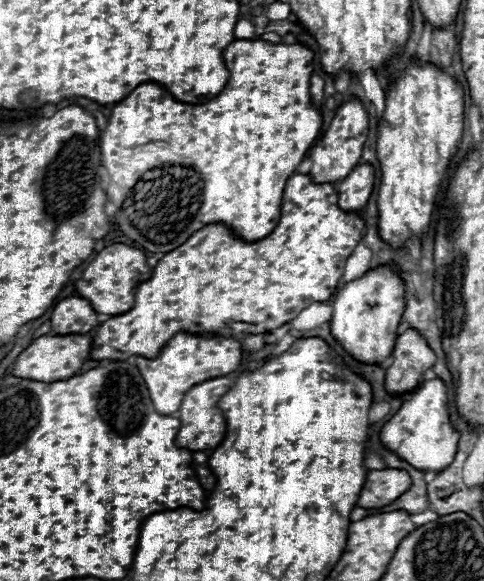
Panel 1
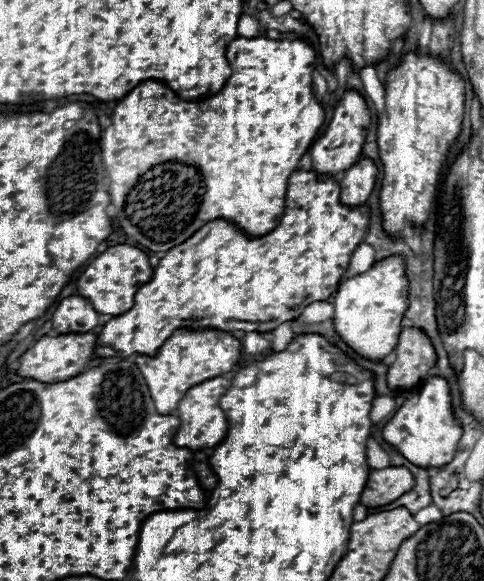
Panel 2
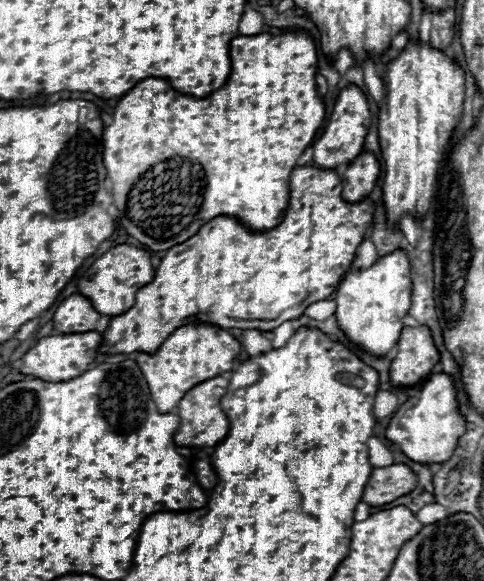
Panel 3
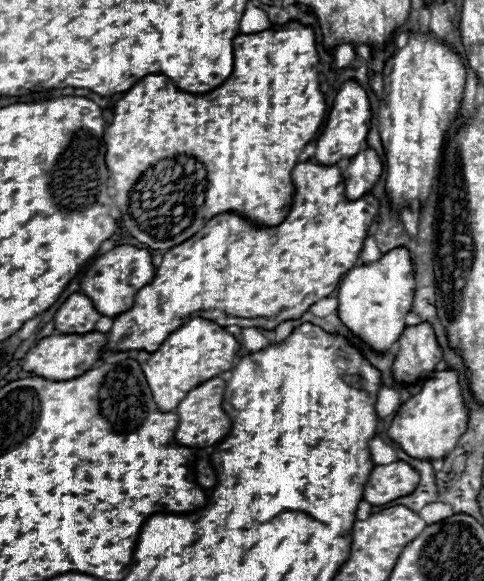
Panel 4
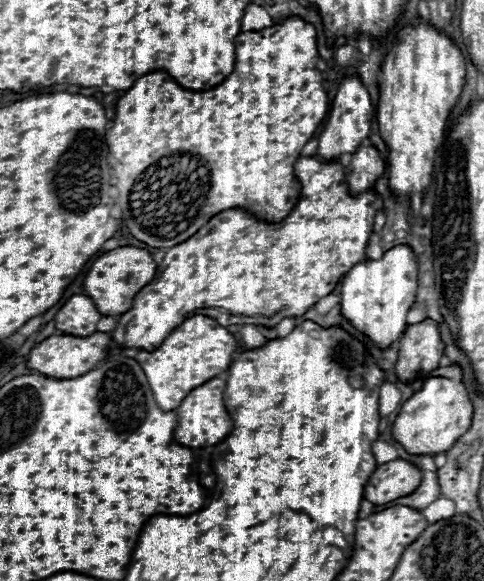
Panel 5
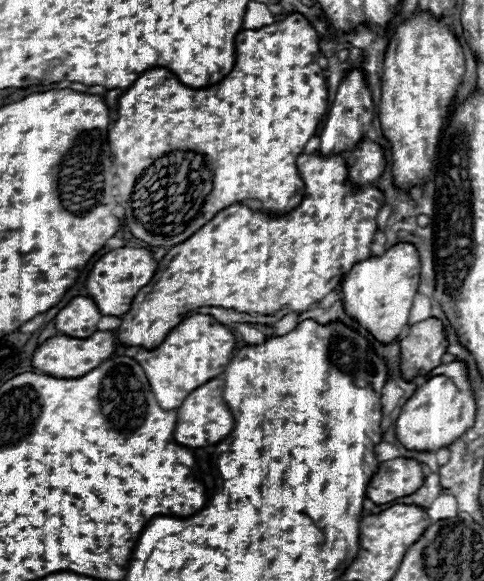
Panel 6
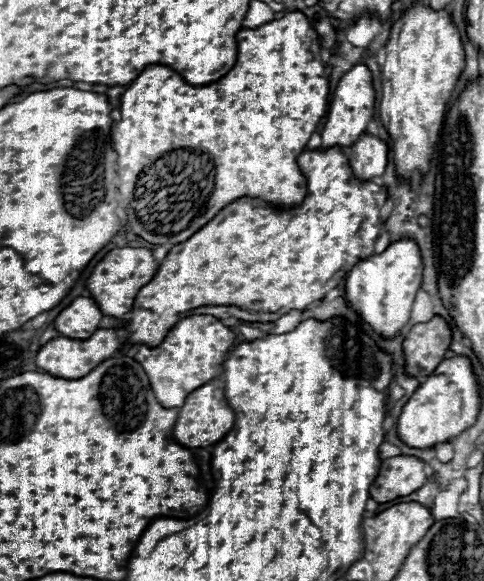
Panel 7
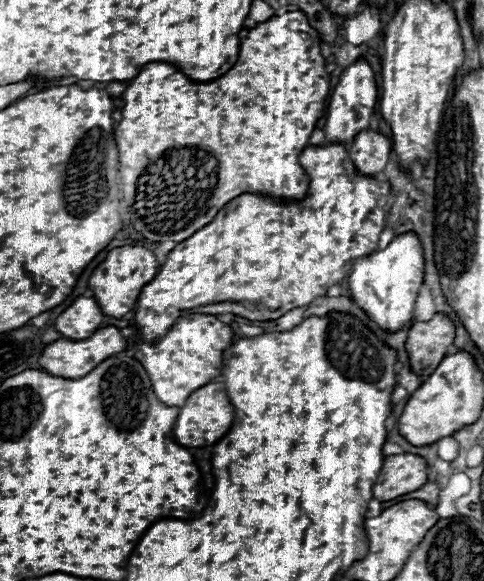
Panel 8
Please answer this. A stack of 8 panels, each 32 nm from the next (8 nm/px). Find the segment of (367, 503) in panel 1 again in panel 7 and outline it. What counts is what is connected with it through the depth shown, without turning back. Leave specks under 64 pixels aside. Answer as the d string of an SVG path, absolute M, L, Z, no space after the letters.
M394 456L386 458L380 472L370 486L370 496L384 504L398 496L412 494L422 484L426 484L426 464L416 456Z

